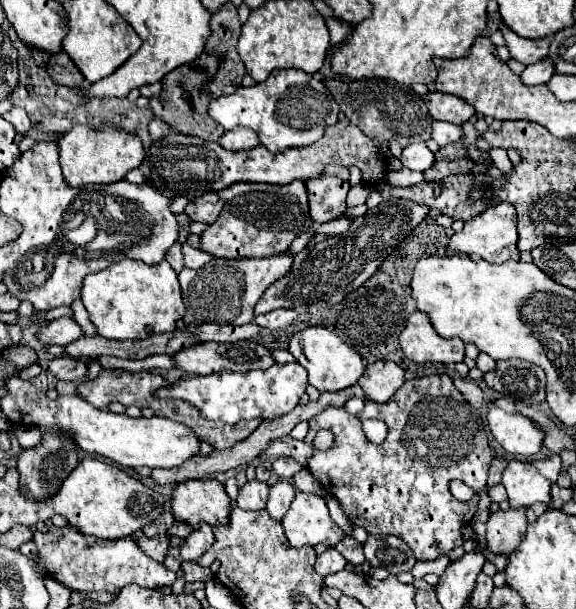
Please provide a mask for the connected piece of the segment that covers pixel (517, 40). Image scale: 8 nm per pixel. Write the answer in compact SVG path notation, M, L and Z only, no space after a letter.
M502 28L502 34L506 38L506 46L512 54L514 60L522 62L522 64L534 64L538 60L544 60L548 56L548 46L550 46L550 38L538 38L538 40L528 40L522 38L518 34L514 34L510 28Z

